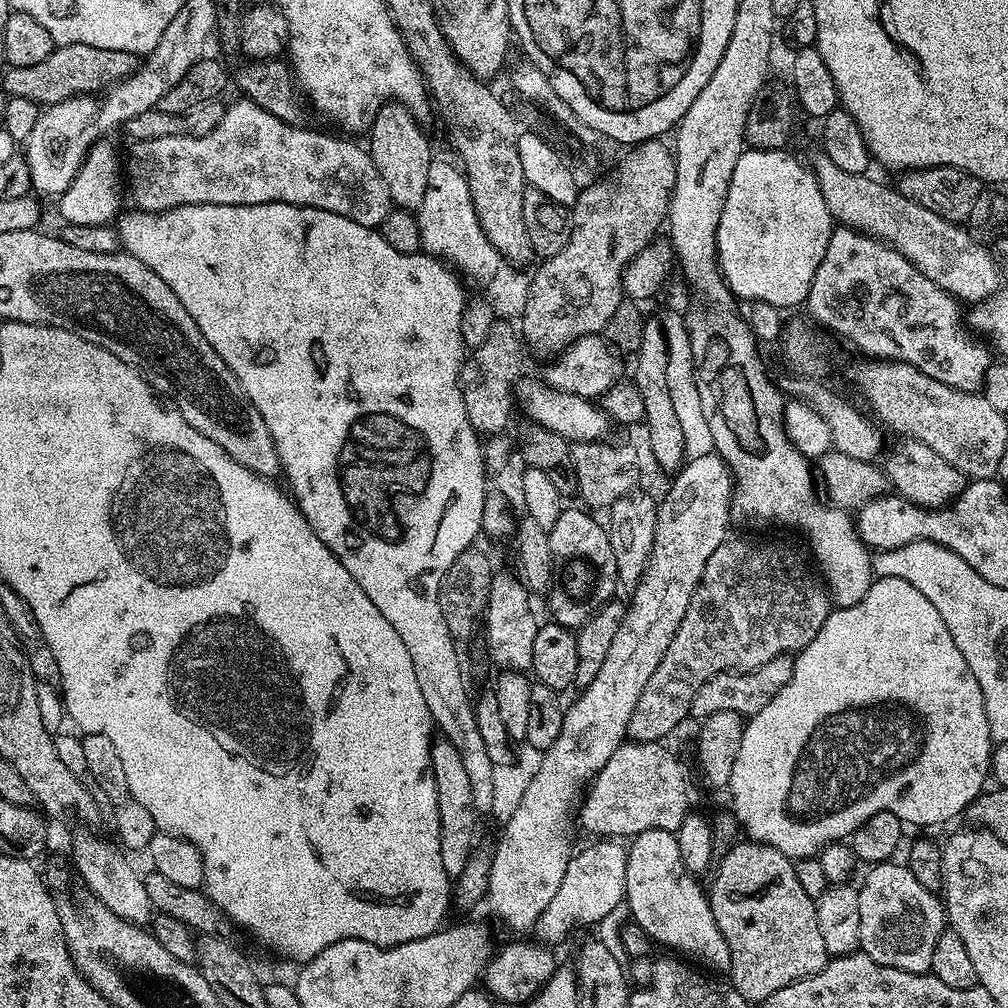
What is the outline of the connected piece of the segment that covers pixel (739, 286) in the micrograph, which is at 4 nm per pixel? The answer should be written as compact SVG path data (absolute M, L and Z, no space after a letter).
M749 147L738 158L738 166L734 166L734 174L728 183L728 197L716 231L716 261L737 301L761 300L787 310L807 301L810 282L814 282L818 262L822 262L826 254L833 231L832 215L811 167L791 156L788 150Z

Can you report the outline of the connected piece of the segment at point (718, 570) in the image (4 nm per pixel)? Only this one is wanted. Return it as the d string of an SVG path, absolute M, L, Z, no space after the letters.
M728 538L718 546L714 554L710 556L709 562L706 563L705 572L702 574L700 584L697 586L693 597L690 598L685 617L682 618L682 622L678 626L676 636L672 640L672 645L668 647L666 660L670 666L674 666L674 696L672 696L672 700L668 696L668 704L674 702L674 708L668 708L668 729L671 732L675 733L680 728L680 723L686 718L689 719L692 703L694 702L694 694L698 694L698 690L707 680L714 678L719 672L761 668L763 664L779 656L799 653L800 649L806 647L811 642L814 634L818 634L818 630L822 630L828 613L833 611L834 601L828 594L825 581L815 571L813 572L804 565L803 558L794 549L783 548L780 544L751 544L748 540L733 540L733 538Z

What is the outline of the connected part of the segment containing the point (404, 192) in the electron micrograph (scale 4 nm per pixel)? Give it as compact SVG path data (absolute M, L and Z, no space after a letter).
M389 102L381 106L371 128L366 133L366 147L372 155L386 190L390 190L393 205L398 208L419 210L422 198L426 194L426 174L434 159L432 148L428 145L428 136L423 132L421 121L412 111L399 102Z

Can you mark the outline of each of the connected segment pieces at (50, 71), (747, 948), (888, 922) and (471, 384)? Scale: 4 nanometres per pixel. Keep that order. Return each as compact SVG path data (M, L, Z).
M62 44L53 47L50 58L37 62L35 66L5 67L3 91L8 96L30 98L41 106L57 104L72 96L100 94L132 75L138 67L136 60L138 56L134 52L106 50L85 44Z
M741 842L736 844L734 850L730 850L730 854L726 854L726 858L722 858L715 868L716 877L712 880L712 892L710 888L707 893L708 905L712 907L714 922L718 922L718 930L722 934L722 938L726 938L726 946L730 946L730 983L733 988L738 990L738 994L742 994L742 998L746 998L750 1002L765 1000L770 998L770 994L774 994L774 990L782 990L782 986L790 986L803 976L818 974L818 970L822 970L828 965L830 957L826 950L826 942L822 942L822 930L818 930L816 901L810 898L810 894L806 894L806 890L802 890L802 886L798 882L795 863L789 857L782 855L778 849L771 848L768 844Z
M885 862L873 864L864 876L864 885L858 888L858 911L862 917L862 938L859 951L865 952L871 960L882 966L890 966L907 972L931 973L934 945L946 930L946 909L941 897L926 890L918 883L918 878L910 874L907 863Z
M496 322L493 323L486 342L471 349L470 355L461 363L460 393L464 395L466 414L477 434L503 433L508 419L514 413L513 388L521 375L520 363L524 360L520 348L522 349L522 340L514 331L513 325L511 328L508 324Z

